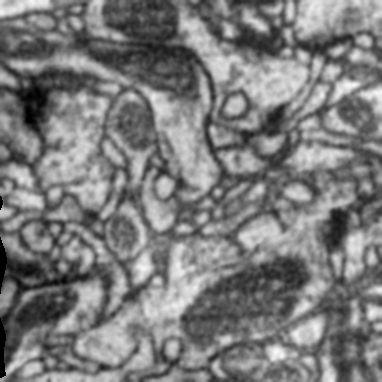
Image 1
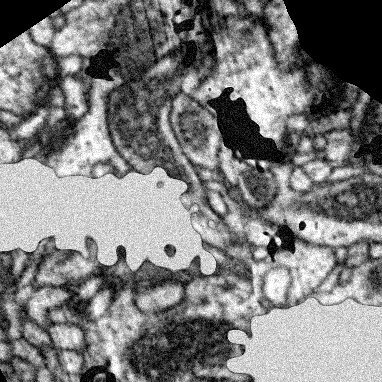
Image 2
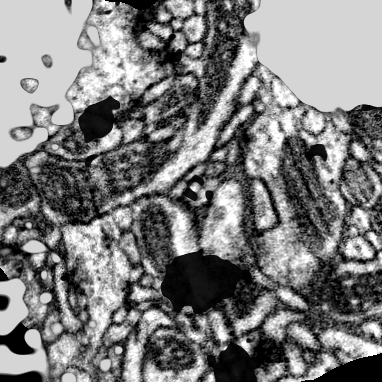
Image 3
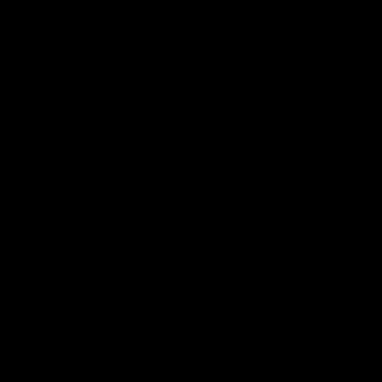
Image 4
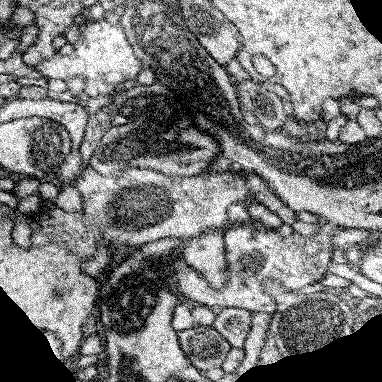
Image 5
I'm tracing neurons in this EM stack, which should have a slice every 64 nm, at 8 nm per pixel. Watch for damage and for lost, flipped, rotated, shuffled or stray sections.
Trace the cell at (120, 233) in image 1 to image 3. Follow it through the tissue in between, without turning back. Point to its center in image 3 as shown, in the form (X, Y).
(182, 95)

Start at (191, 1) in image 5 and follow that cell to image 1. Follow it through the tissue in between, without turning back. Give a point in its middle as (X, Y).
(128, 126)

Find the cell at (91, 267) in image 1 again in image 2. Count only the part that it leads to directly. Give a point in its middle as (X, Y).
(300, 182)

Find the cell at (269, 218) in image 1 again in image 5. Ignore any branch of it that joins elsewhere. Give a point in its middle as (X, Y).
(206, 254)

